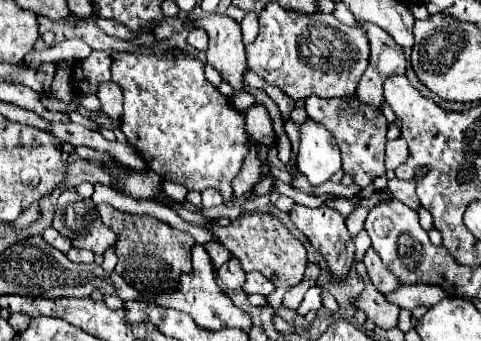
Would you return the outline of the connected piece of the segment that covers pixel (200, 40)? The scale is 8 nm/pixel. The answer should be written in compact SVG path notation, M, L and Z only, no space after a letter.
M195 28L195 30L191 30L187 42L189 42L195 50L203 50L203 52L205 52L205 48L209 46L209 36L205 36L205 30L203 30L203 28Z

